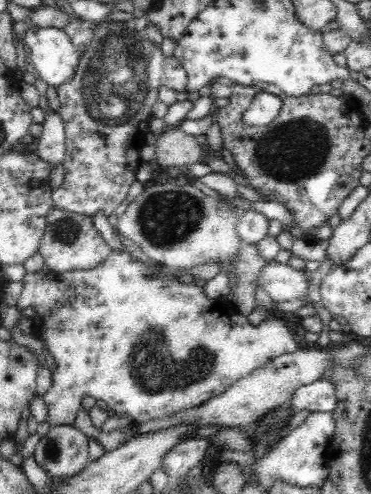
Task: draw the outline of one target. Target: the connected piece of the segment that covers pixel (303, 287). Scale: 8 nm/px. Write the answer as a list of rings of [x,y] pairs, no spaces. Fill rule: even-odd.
[[[273,261],[262,268],[256,286],[262,286],[274,302],[307,300],[309,279],[306,270]]]

